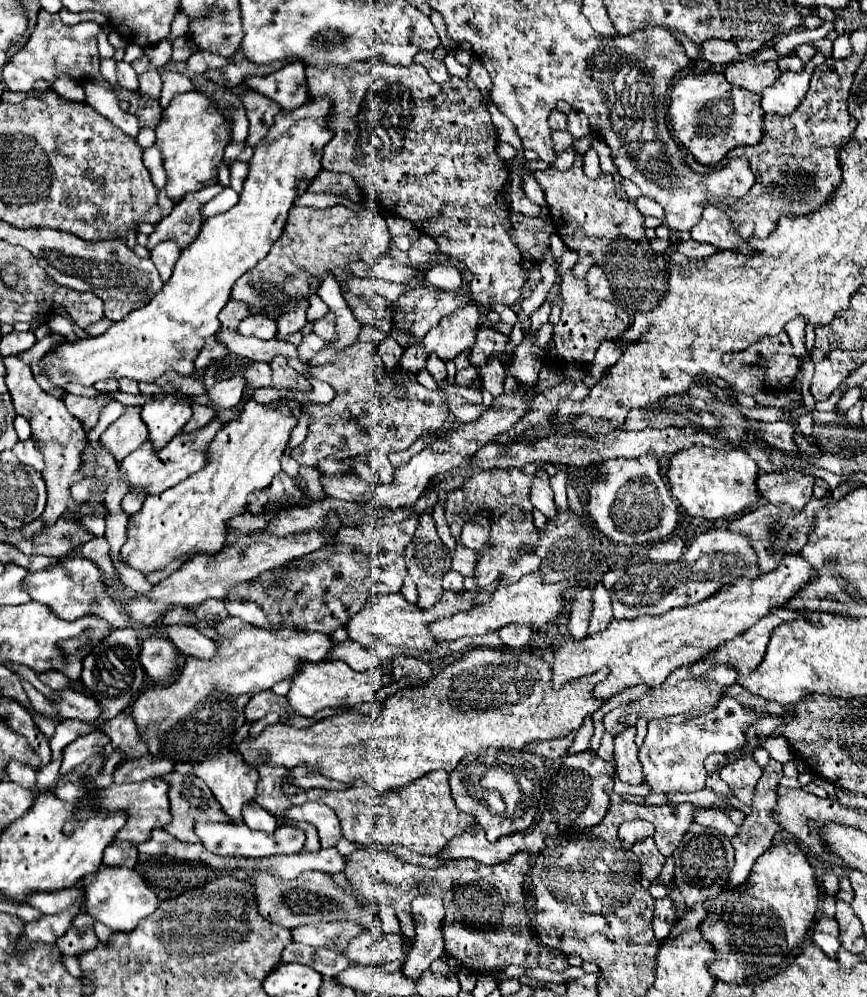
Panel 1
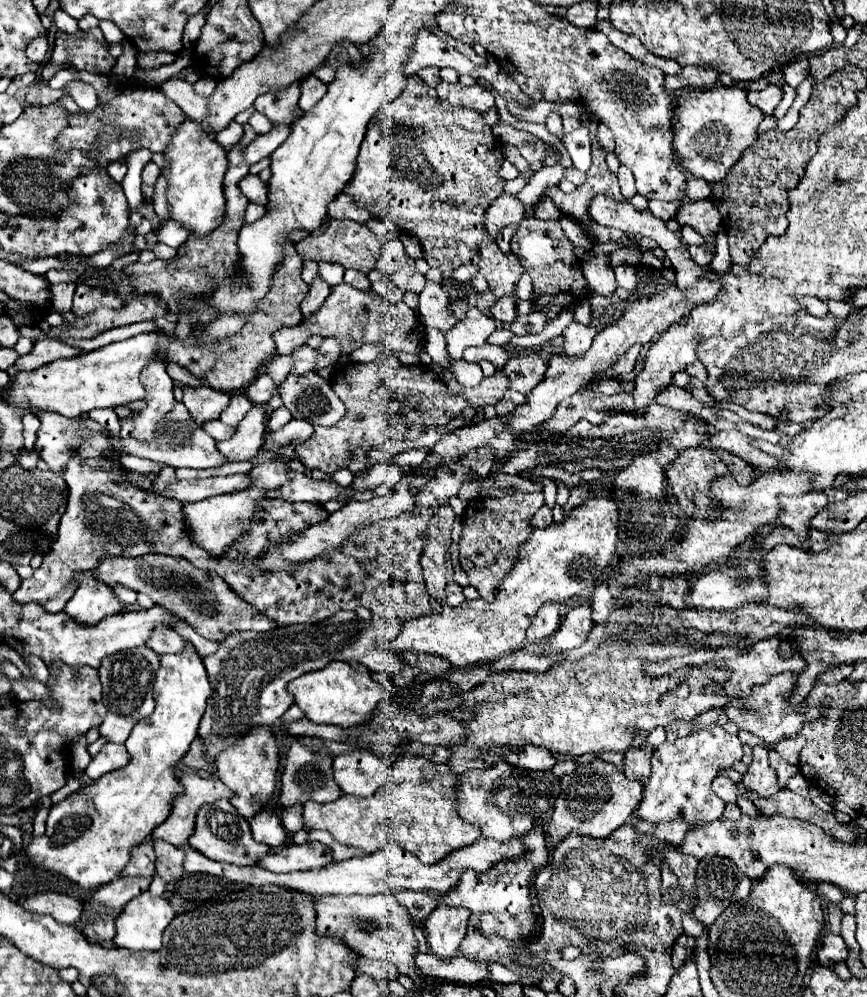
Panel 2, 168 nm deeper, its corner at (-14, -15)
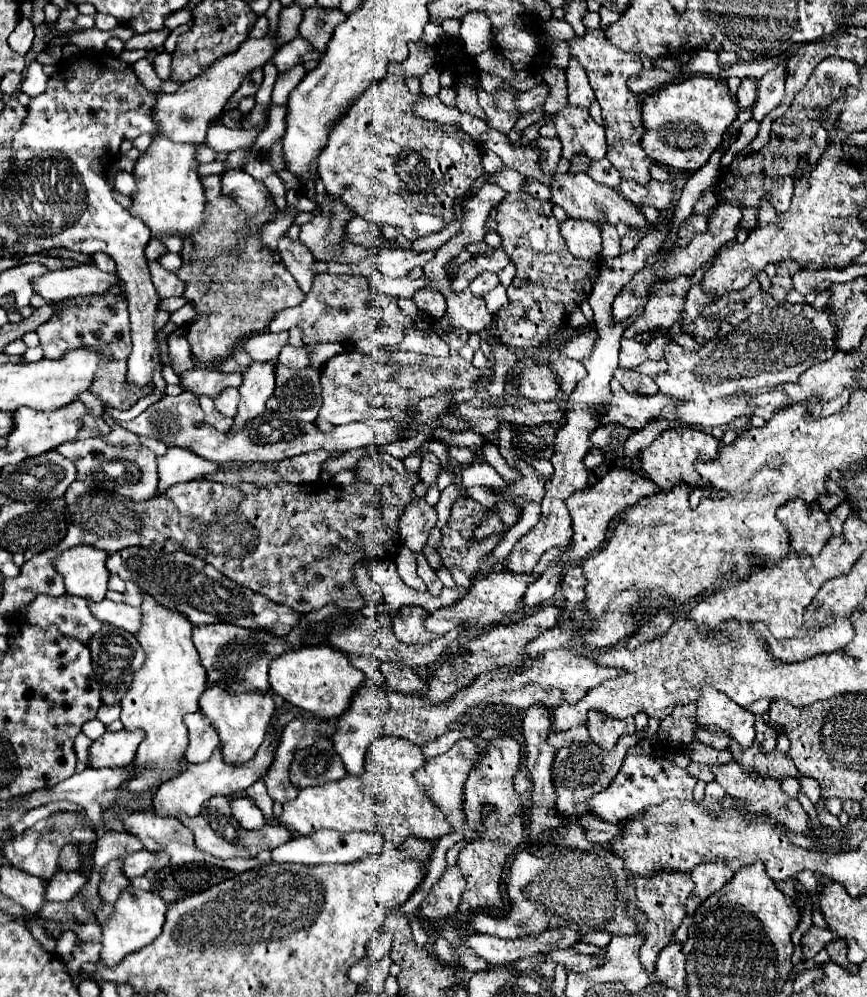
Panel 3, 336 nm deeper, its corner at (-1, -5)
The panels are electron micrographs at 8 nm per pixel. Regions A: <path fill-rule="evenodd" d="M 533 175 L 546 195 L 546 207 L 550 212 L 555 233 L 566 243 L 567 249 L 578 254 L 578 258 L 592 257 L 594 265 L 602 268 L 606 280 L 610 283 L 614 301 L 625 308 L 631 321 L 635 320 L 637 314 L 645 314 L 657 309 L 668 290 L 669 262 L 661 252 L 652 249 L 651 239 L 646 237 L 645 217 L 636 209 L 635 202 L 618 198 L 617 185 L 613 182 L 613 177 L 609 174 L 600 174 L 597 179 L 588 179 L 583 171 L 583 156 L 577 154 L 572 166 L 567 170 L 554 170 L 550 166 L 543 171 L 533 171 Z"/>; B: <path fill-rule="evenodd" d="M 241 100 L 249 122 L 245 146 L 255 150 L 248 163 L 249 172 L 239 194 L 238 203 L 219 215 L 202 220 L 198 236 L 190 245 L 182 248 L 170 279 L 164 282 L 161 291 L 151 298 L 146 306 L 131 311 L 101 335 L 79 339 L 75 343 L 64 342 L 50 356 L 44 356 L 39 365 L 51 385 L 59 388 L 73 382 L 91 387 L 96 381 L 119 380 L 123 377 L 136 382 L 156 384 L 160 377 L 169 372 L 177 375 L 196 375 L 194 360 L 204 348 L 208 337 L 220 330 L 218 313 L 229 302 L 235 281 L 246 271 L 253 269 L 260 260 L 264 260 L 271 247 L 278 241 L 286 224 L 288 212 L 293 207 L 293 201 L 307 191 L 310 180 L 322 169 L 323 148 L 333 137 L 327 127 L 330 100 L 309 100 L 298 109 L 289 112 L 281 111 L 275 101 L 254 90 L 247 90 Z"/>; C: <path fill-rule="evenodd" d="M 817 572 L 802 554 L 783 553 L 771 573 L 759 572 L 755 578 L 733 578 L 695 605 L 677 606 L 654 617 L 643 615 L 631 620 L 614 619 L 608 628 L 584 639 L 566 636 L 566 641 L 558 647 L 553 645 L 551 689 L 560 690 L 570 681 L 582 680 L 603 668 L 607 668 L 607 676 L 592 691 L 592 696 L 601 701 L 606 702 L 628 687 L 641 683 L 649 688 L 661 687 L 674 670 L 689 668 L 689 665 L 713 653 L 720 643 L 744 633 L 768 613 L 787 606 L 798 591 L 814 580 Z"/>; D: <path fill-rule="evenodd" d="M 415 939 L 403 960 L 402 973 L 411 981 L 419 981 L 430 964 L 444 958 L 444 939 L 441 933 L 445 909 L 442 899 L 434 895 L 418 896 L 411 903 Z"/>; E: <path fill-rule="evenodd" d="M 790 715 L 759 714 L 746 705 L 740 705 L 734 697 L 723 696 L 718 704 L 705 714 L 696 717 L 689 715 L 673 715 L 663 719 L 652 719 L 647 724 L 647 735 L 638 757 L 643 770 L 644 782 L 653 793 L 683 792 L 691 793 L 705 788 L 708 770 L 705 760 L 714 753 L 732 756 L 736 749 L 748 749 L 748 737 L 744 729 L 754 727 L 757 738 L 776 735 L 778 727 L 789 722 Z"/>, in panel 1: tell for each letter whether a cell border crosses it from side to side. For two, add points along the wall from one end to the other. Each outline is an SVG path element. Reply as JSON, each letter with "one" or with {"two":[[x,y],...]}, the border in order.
{"A":"one","B":{"two":[[280,109],[265,137],[255,147]]},"C":"one","D":"one","E":"one"}

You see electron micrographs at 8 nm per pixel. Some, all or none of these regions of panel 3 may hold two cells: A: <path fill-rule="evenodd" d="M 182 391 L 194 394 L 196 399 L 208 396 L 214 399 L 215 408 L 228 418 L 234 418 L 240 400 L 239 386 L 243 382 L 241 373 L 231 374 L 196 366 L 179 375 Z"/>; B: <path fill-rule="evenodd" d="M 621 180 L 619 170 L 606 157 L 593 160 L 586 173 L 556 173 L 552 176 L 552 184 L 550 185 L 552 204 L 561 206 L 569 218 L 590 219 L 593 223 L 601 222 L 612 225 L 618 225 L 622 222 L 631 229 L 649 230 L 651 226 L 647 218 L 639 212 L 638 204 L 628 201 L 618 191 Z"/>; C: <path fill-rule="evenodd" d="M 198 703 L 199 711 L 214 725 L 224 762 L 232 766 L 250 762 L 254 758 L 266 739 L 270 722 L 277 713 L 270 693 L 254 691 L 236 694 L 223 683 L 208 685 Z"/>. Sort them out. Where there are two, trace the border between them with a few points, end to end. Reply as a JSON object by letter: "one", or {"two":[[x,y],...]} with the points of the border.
{"A":{"two":[[237,389],[232,386],[227,387],[213,398]]},"B":{"two":[[586,174],[601,183],[617,189]]},"C":"one"}

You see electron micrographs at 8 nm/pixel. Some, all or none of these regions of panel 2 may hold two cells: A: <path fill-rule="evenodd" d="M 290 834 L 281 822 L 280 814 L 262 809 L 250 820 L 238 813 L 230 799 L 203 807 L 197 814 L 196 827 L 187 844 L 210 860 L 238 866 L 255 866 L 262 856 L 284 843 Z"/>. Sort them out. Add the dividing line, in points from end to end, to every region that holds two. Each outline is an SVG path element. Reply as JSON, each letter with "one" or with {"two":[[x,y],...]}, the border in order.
{"A":{"two":[[249,820],[251,834],[270,848]]}}

